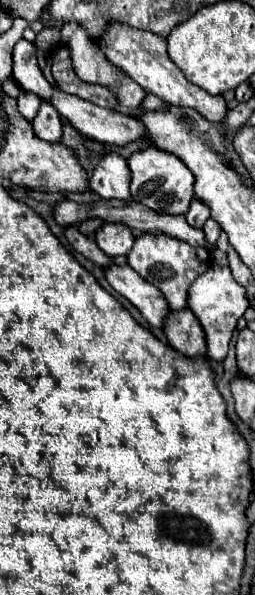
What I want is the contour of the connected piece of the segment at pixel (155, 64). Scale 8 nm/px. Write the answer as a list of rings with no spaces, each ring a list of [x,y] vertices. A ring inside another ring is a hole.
[[[112,23],[112,27],[106,29],[106,35],[100,39],[100,49],[104,51],[104,55],[122,71],[126,71],[142,89],[156,93],[160,99],[180,105],[180,107],[194,107],[196,111],[200,111],[208,121],[214,123],[222,123],[226,117],[226,107],[222,105],[222,97],[220,95],[210,95],[204,89],[192,85],[184,73],[180,73],[180,69],[176,69],[176,65],[170,61],[168,51],[166,51],[166,39],[150,33],[150,31],[140,31],[128,25],[116,25]]]

